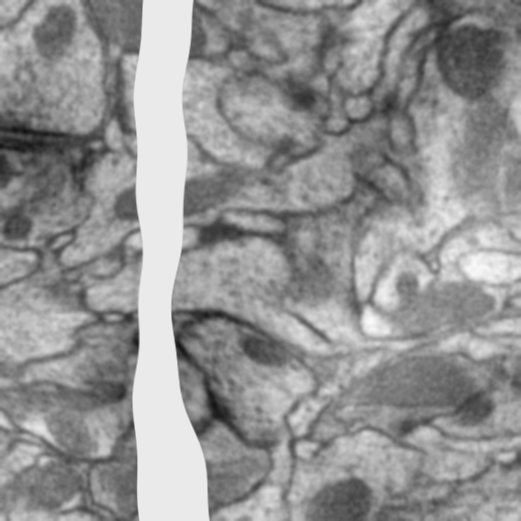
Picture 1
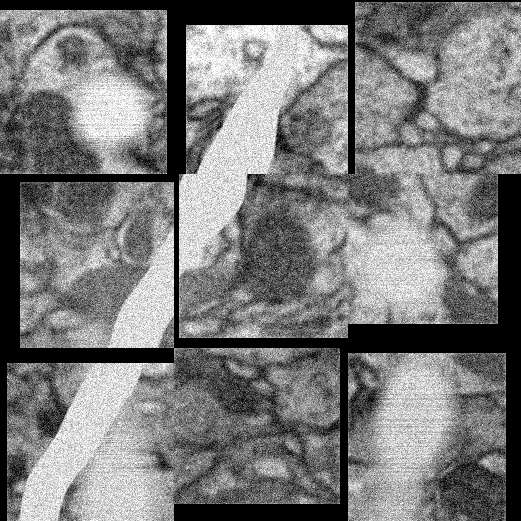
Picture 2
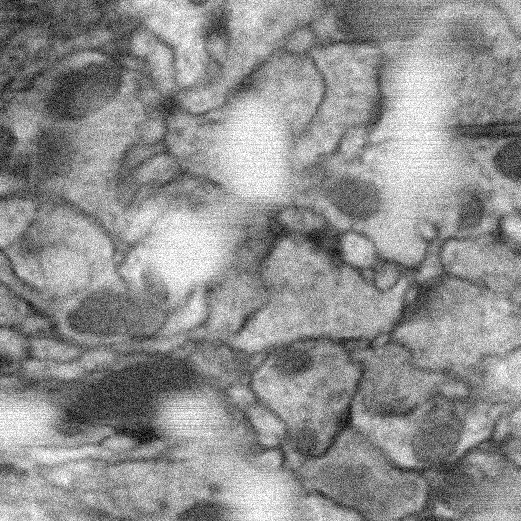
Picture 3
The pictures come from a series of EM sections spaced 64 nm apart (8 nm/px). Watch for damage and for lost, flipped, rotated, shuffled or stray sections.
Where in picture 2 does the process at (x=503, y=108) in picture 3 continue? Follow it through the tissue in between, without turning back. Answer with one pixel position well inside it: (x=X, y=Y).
(x=502, y=72)

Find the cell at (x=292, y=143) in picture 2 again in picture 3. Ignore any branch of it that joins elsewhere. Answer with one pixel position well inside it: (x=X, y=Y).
(x=351, y=101)

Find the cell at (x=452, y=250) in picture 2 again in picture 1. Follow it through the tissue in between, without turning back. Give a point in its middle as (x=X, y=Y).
(x=62, y=241)

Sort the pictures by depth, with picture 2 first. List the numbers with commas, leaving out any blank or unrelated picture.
2, 1, 3

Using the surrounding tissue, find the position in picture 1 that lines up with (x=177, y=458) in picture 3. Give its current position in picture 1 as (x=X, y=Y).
(x=380, y=444)

